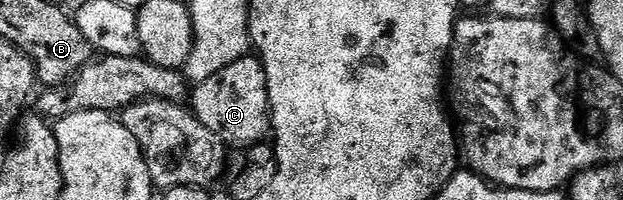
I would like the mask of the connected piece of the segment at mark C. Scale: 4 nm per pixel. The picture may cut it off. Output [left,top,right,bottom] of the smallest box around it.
[188,54,271,150]

